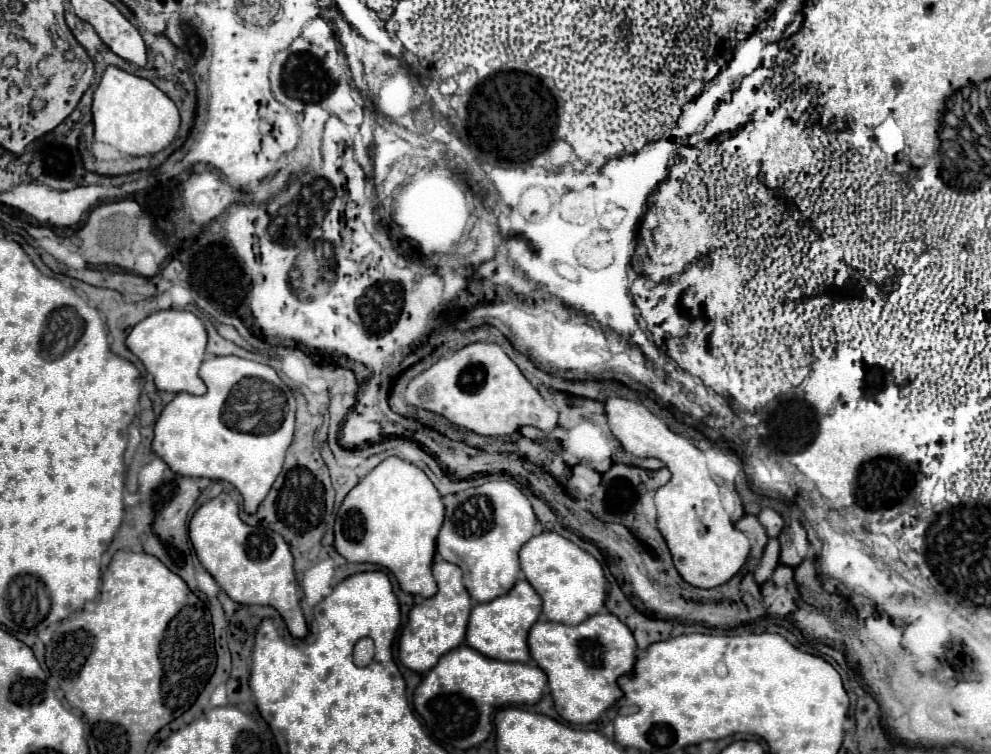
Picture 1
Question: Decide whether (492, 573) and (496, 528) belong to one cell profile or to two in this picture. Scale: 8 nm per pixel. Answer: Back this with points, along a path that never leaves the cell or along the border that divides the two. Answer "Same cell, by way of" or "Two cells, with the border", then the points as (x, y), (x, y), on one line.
Same cell, by way of (494, 551)

